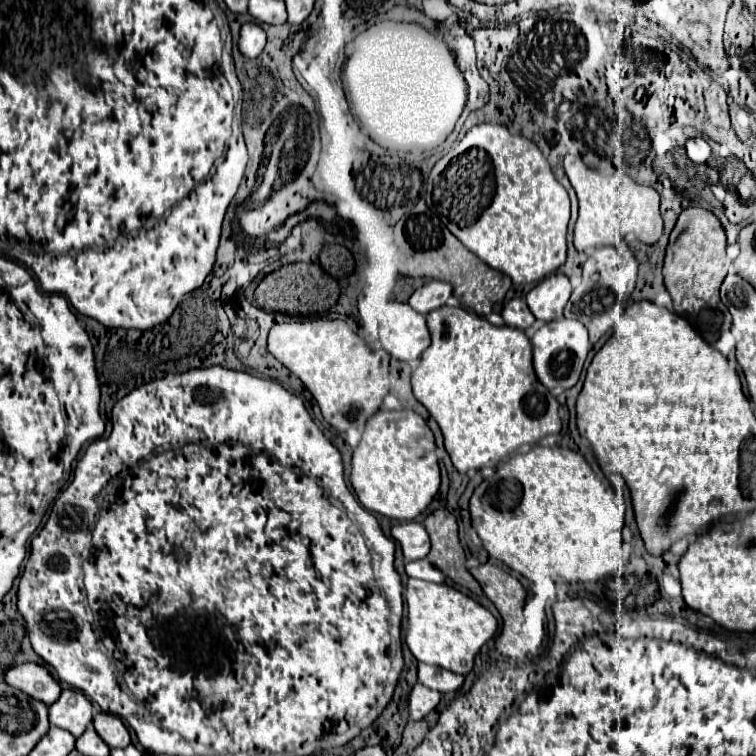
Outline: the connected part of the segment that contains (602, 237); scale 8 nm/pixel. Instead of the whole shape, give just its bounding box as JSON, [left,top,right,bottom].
[565,156,663,252]

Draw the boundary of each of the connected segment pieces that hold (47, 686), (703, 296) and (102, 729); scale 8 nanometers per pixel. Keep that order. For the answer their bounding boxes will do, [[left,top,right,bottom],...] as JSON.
[[5,662,61,706],[663,208,731,344],[93,712,131,748]]

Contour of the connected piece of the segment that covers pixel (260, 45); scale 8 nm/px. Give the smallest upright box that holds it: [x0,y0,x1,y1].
[239,22,265,58]

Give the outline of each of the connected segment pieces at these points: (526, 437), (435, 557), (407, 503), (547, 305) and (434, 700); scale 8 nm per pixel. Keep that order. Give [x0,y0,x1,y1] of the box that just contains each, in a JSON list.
[[411,306,559,474],[423,508,483,596],[351,410,439,520],[527,274,571,322],[409,684,441,720]]

